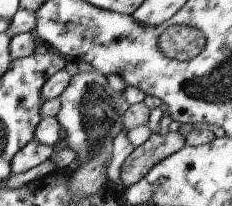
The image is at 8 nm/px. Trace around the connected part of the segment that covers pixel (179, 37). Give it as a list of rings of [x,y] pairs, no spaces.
[[[172,25],[162,31],[157,41],[161,53],[174,60],[189,60],[198,55],[198,51],[201,51],[199,54],[202,53],[203,50],[200,49],[204,45],[204,37],[200,31],[190,28],[192,27]]]

